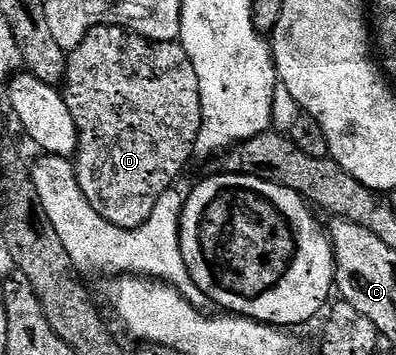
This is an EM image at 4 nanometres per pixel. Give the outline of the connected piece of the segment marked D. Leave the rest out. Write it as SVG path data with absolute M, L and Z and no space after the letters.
M94 26L77 44L77 48L67 55L67 77L65 79L65 97L67 107L71 109L74 123L78 128L78 148L75 153L75 178L78 186L93 210L117 227L132 230L139 227L152 215L153 208L156 207L157 200L175 184L183 168L190 158L194 157L197 136L200 134L201 120L201 96L199 95L199 81L197 72L185 52L185 48L179 42L154 42L148 38L143 38L139 34L134 34L132 30L126 30L124 26Z

